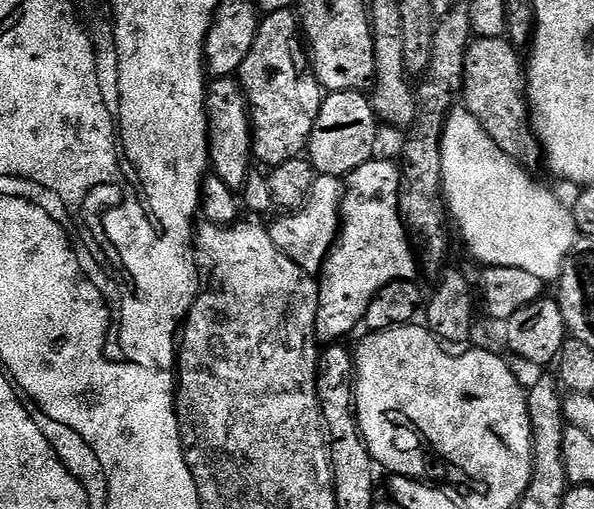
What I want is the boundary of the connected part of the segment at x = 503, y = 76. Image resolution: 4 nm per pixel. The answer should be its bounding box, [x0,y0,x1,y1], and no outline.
[462,36,542,167]

